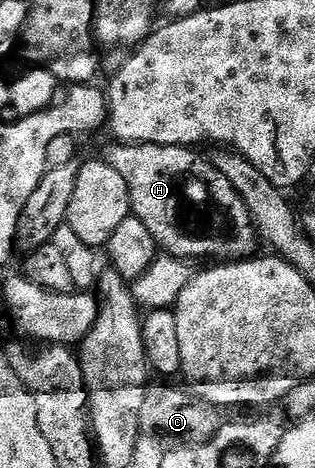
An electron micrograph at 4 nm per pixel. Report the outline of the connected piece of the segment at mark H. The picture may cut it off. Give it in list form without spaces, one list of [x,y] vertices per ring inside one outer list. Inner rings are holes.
[[[120,142],[110,143],[107,159],[111,166],[115,166],[115,170],[119,170],[119,175],[123,178],[123,182],[127,182],[127,190],[129,191],[129,207],[132,215],[139,218],[139,222],[143,222],[143,226],[147,226],[147,230],[151,230],[151,238],[155,238],[158,249],[162,253],[177,257],[178,260],[186,262],[194,262],[193,260],[209,260],[205,262],[236,262],[238,260],[247,260],[254,255],[253,252],[259,245],[259,233],[253,223],[253,216],[249,213],[243,198],[231,186],[231,182],[227,182],[224,174],[213,165],[212,159],[207,155],[200,156],[200,151],[193,148],[184,148],[183,146],[159,146],[158,144],[122,144]]]

